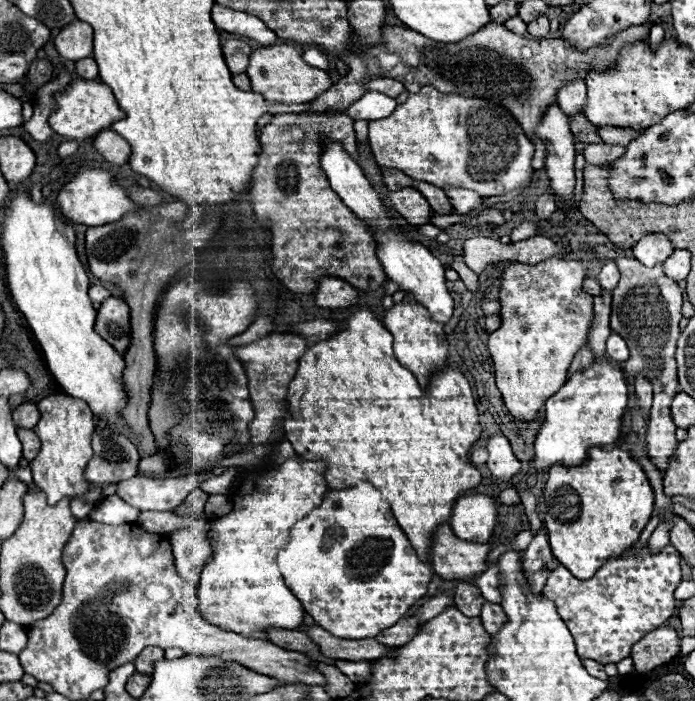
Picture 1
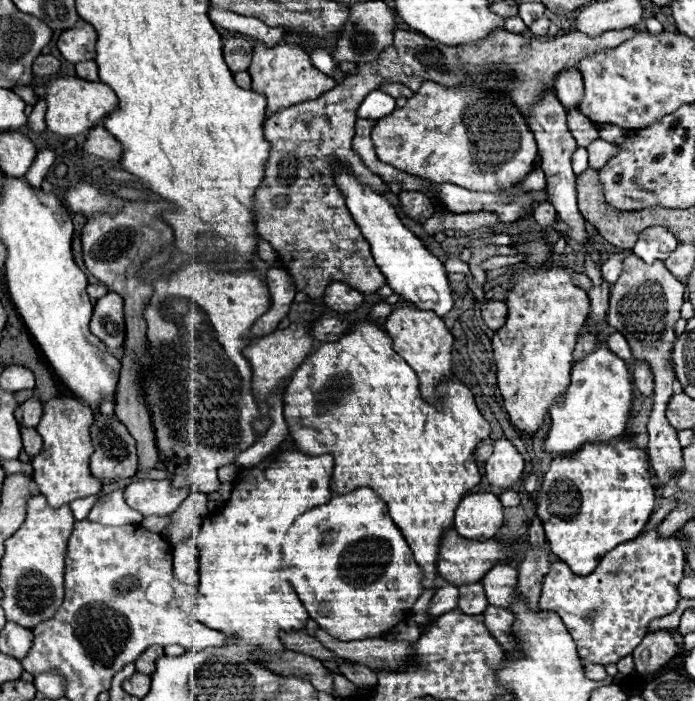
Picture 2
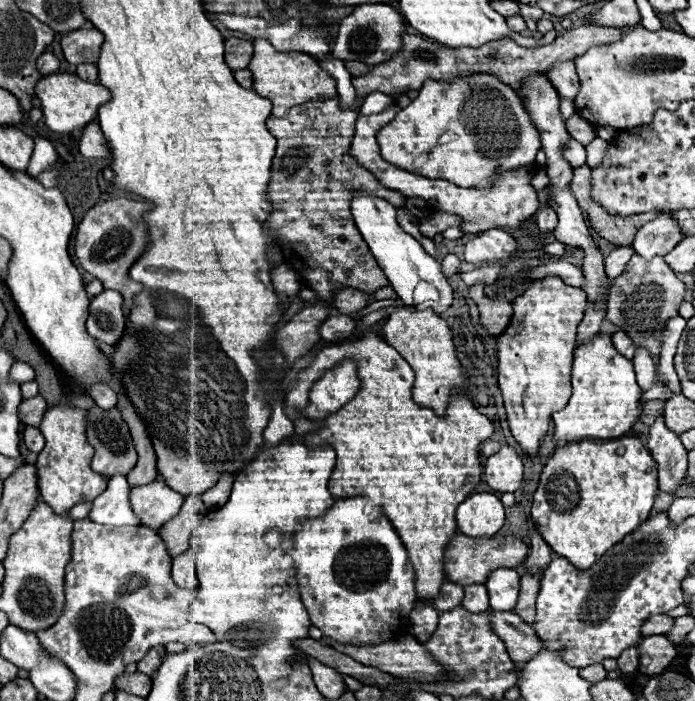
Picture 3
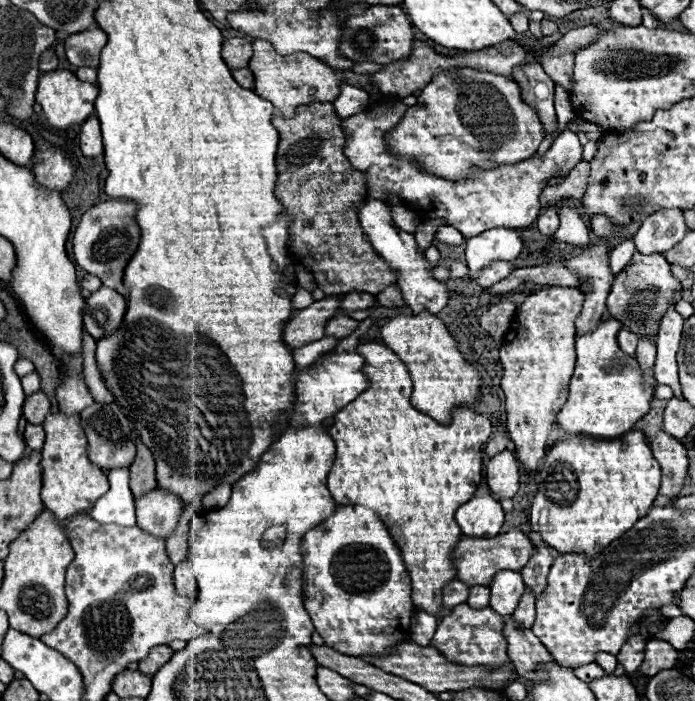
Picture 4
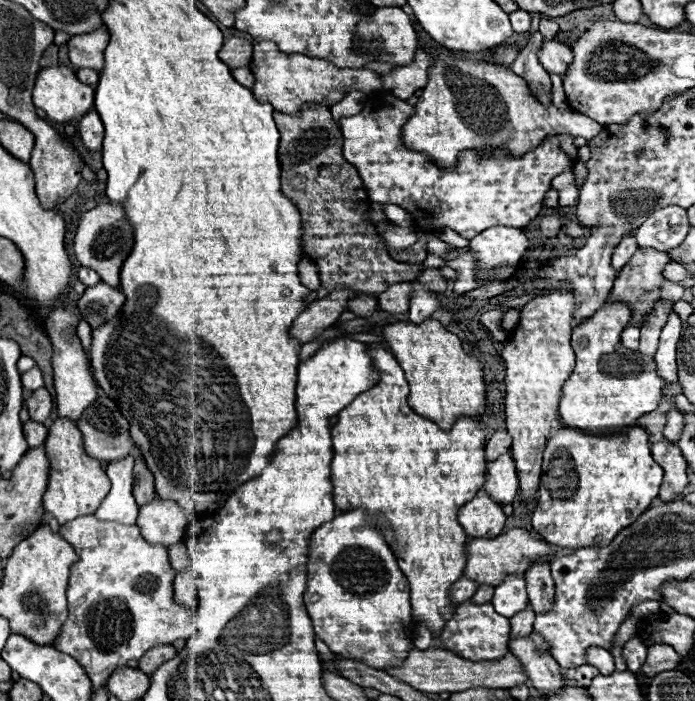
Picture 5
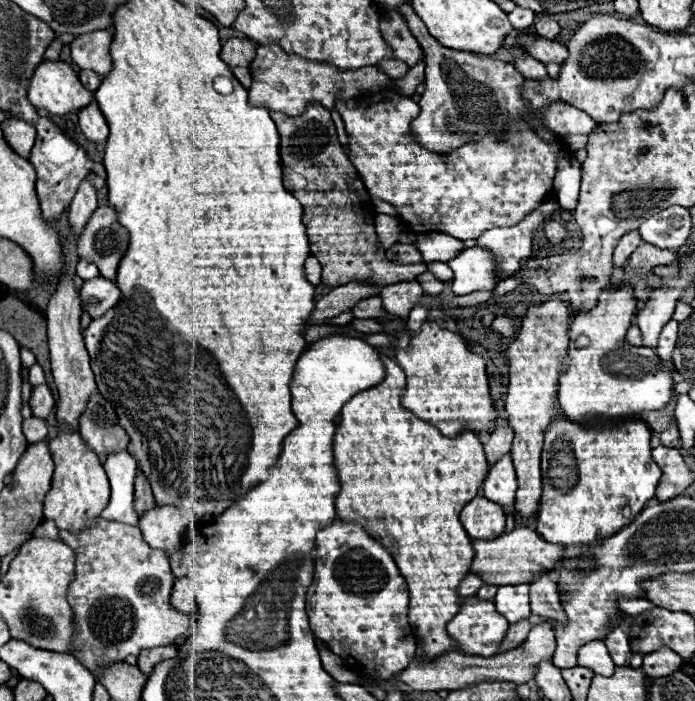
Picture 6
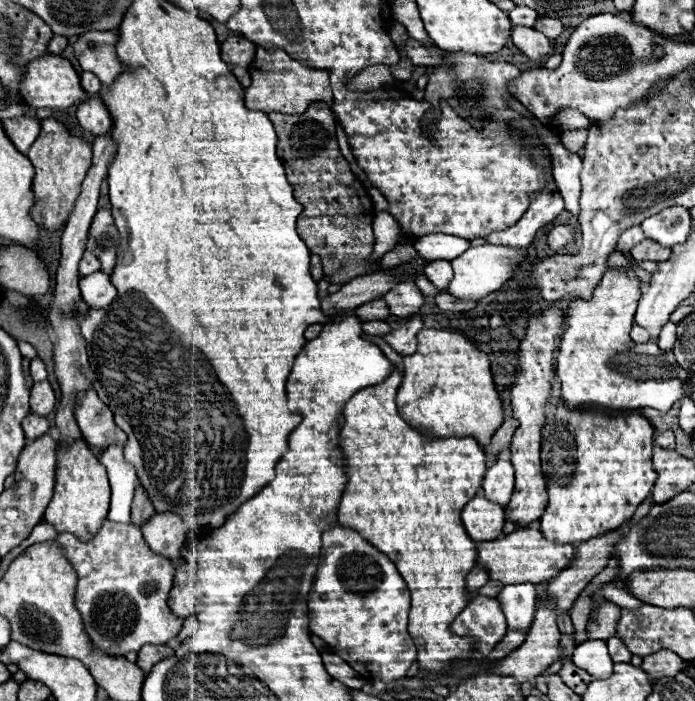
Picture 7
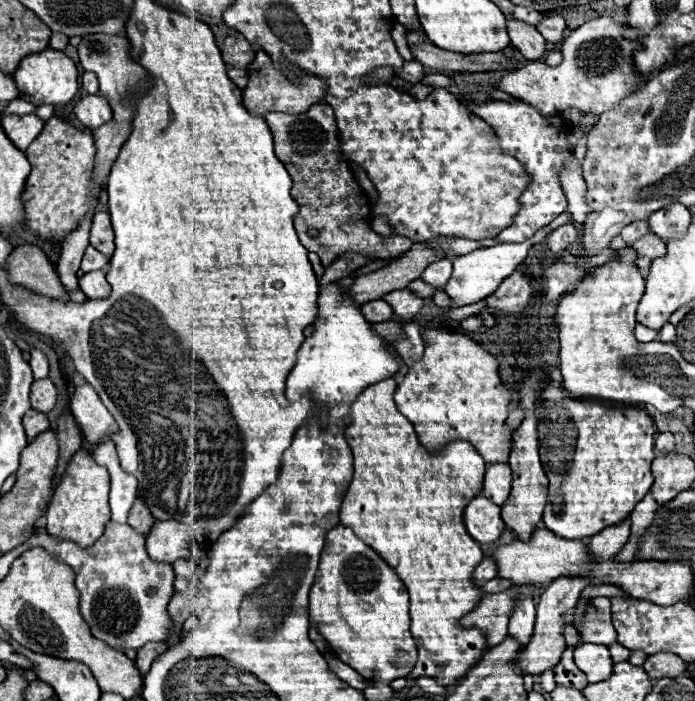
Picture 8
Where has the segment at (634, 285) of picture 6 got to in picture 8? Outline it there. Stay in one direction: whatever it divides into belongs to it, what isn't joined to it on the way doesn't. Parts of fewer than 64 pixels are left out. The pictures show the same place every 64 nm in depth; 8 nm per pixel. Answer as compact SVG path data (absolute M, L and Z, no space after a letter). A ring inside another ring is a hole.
M648 232L640 240L636 240L632 244L632 248L636 250L638 256L648 256L648 258L662 258L662 256L666 256L666 244L658 236L654 236L652 232Z

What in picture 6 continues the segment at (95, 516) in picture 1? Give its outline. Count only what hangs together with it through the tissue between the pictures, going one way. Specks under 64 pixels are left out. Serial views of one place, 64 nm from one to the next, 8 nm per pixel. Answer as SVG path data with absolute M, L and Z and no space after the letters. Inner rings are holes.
M118 452L106 458L104 468L110 478L111 494L100 518L130 526L138 524L138 514L134 510L134 478L138 462L128 452Z

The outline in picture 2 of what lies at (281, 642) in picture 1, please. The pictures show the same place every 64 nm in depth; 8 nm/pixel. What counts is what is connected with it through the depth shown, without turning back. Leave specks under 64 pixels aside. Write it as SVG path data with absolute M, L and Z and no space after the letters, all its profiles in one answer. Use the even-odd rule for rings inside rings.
M282 632L280 642L288 650L308 654L308 656L312 656L316 660L332 660L334 658L334 654L330 650L326 650L314 636L308 636L306 632Z

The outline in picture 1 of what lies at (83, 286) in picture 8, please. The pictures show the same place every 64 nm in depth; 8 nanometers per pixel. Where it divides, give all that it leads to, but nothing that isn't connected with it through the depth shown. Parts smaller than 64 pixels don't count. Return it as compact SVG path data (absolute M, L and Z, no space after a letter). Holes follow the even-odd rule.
M110 298L102 302L96 318L96 332L110 342L118 352L130 348L130 308L120 298Z

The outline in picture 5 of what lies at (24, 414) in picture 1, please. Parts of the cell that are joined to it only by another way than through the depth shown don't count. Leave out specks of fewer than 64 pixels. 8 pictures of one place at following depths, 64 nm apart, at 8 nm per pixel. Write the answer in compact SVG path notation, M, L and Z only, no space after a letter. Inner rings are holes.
M38 388L26 400L26 408L28 408L30 420L44 422L50 416L50 412L52 412L52 396L46 392L46 388Z

